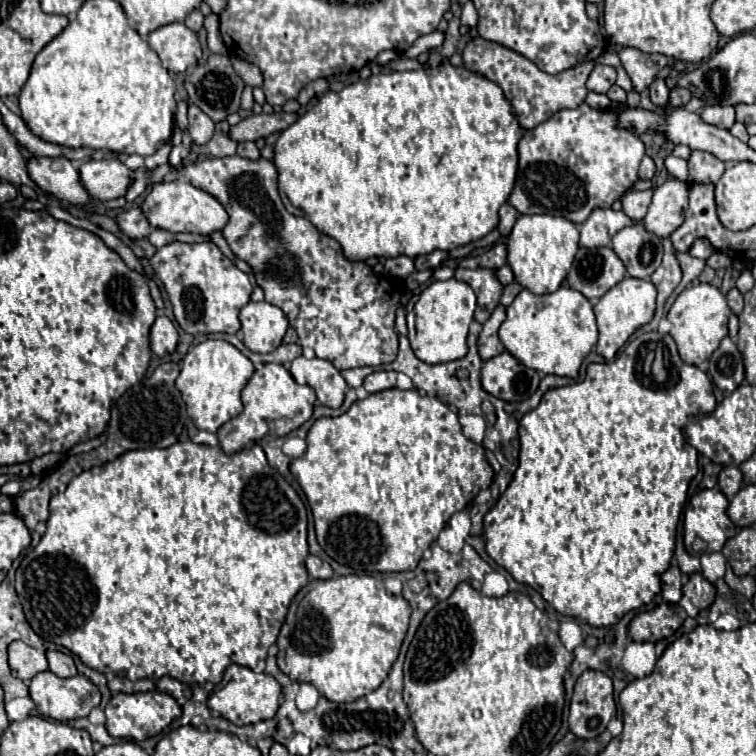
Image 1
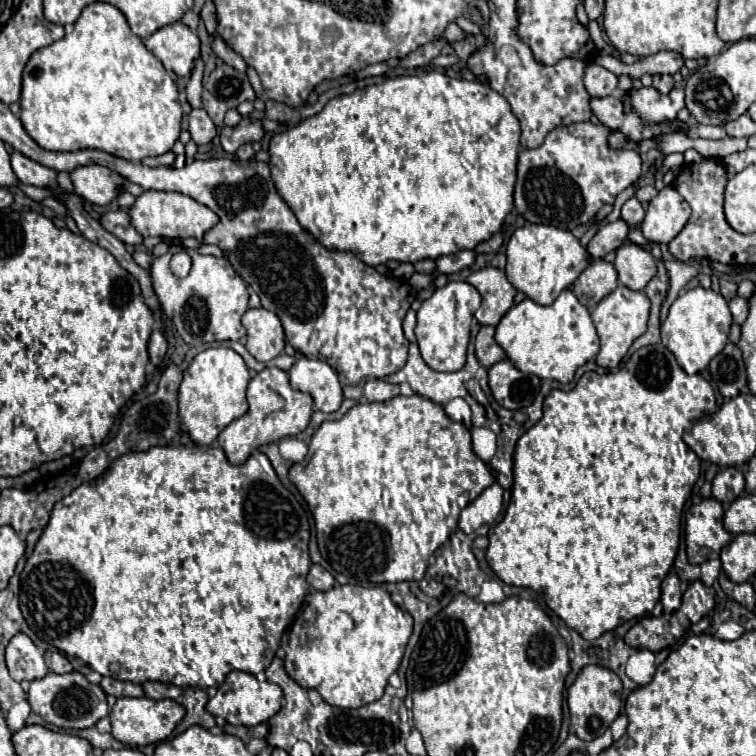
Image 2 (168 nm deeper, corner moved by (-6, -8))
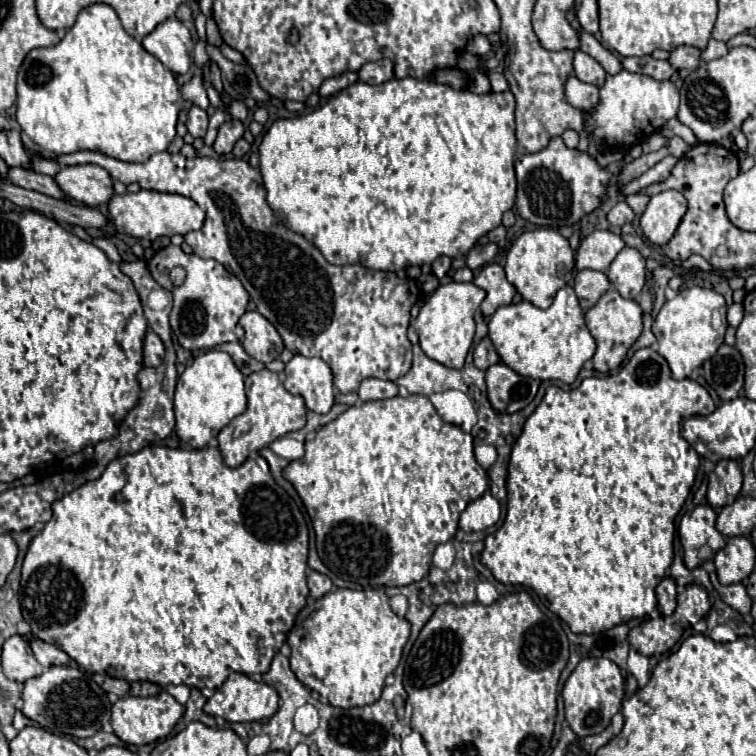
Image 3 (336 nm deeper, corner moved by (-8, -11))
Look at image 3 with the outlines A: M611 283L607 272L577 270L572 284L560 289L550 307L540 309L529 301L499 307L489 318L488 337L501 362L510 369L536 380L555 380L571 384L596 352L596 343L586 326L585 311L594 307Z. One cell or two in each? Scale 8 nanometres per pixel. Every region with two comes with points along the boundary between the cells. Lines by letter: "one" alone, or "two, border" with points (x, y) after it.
A: two, border (572, 284), (574, 294), (584, 311)

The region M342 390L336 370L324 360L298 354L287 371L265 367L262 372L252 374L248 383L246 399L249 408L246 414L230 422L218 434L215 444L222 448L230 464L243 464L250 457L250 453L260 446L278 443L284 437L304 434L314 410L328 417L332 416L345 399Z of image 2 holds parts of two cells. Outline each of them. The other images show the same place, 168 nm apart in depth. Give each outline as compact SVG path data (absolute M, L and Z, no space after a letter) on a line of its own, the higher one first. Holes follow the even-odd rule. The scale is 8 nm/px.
M298 354L287 373L290 386L312 396L314 410L328 417L340 408L345 399L336 370L324 360Z
M265 367L262 372L252 374L248 383L246 399L249 405L244 416L230 422L218 434L216 446L222 448L230 464L243 464L255 449L270 443L278 443L284 437L295 437L305 432L313 415L312 396L290 386L290 379L285 370Z

